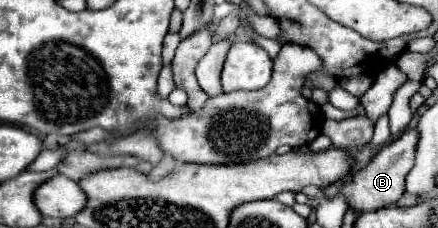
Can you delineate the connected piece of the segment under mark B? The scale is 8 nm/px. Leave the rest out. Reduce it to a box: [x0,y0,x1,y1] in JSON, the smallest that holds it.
[341,128,419,212]

